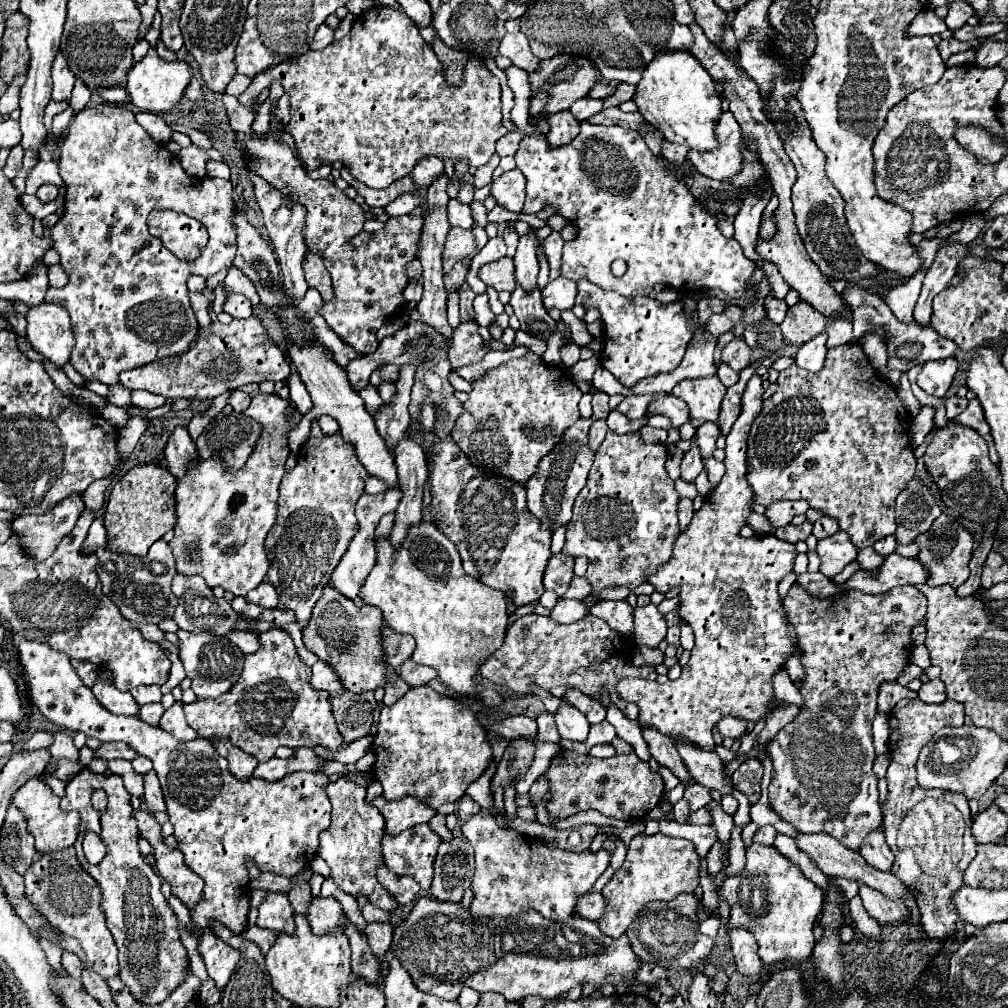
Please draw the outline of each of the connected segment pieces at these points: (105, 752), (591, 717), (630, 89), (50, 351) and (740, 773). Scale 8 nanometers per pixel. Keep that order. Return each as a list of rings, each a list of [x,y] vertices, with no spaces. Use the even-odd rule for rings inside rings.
[[[104,742],[98,750],[96,756],[112,760],[112,758],[124,758],[124,760],[134,760],[136,758],[136,750],[128,750],[128,746],[124,746],[124,742]]]
[[[568,690],[564,694],[564,700],[570,702],[572,706],[576,706],[588,718],[590,724],[598,724],[606,718],[606,708],[598,700],[588,698],[586,694],[580,694],[580,690]]]
[[[622,82],[622,84],[618,84],[616,94],[612,94],[612,96],[606,98],[606,104],[608,104],[608,106],[614,106],[614,104],[618,104],[618,102],[626,102],[626,100],[630,100],[634,94],[636,94],[636,86]]]
[[[42,302],[40,306],[30,308],[26,320],[26,338],[32,348],[50,364],[62,370],[62,366],[70,362],[74,348],[68,312],[56,304]]]
[[[746,758],[740,768],[732,774],[732,784],[738,788],[746,798],[756,804],[760,800],[760,780],[762,780],[762,764],[756,758]]]

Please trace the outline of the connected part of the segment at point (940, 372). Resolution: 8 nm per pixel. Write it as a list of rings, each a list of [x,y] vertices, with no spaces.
[[[954,358],[946,360],[936,360],[924,364],[920,376],[918,376],[918,386],[936,398],[944,398],[944,394],[950,390],[950,384],[958,372],[958,362]]]

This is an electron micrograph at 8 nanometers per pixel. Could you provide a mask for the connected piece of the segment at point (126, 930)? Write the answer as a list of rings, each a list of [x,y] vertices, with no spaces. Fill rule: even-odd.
[[[84,768],[78,778],[66,784],[66,794],[60,802],[62,810],[78,810],[82,816],[80,834],[92,830],[100,836],[106,846],[106,856],[100,864],[92,866],[84,858],[82,840],[78,838],[74,848],[82,868],[96,878],[102,888],[102,910],[106,914],[106,924],[118,946],[120,960],[120,978],[130,988],[132,996],[140,1002],[158,1004],[162,1002],[184,978],[188,970],[186,948],[180,942],[178,920],[172,908],[168,906],[164,894],[160,892],[162,880],[146,858],[138,850],[138,826],[132,818],[134,810],[130,804],[132,794],[124,788],[124,782],[116,774],[94,774]],[[94,788],[102,788],[108,794],[106,810],[94,810],[90,796]]]

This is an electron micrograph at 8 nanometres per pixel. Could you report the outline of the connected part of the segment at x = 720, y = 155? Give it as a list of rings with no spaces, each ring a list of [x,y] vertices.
[[[730,110],[722,114],[716,126],[716,134],[720,138],[720,148],[704,154],[690,150],[688,158],[704,176],[710,176],[714,180],[728,180],[740,174],[740,170],[744,168],[744,138],[740,124]]]

